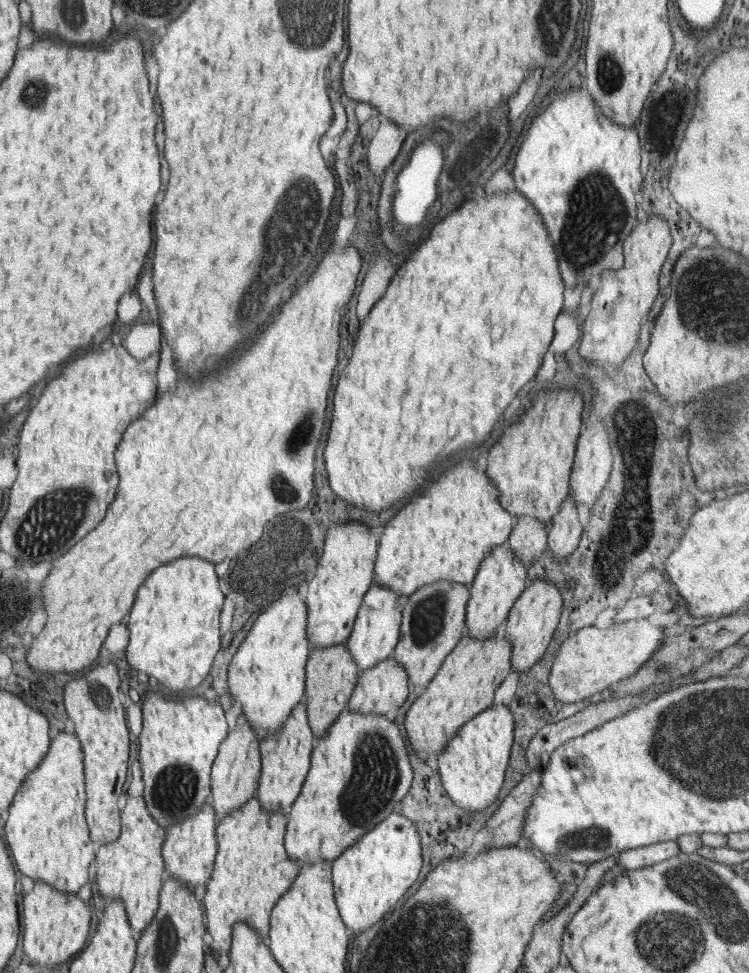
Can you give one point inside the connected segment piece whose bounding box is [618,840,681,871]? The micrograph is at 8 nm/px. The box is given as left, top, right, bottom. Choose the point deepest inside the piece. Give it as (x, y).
(641, 857)

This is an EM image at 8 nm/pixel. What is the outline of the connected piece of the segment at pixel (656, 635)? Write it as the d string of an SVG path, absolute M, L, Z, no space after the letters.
M647 619L630 620L622 623L614 622L607 628L584 627L573 632L559 648L555 656L553 667L549 676L549 687L557 700L572 704L580 703L584 698L590 698L609 687L615 687L617 683L628 676L632 676L639 668L642 668L653 657L655 651L663 644L666 638L664 627L659 627L647 622Z

